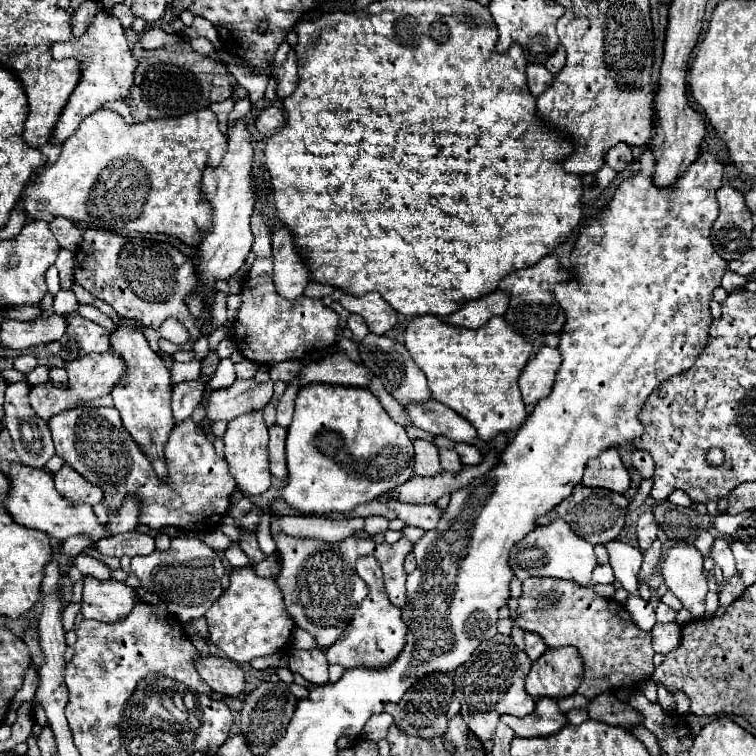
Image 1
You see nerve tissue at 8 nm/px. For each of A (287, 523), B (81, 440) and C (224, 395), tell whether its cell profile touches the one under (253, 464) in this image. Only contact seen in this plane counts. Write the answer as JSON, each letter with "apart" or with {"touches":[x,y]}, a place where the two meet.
{"A":"apart","B":{"touches":[229,475]},"C":{"touches":[244,414]}}

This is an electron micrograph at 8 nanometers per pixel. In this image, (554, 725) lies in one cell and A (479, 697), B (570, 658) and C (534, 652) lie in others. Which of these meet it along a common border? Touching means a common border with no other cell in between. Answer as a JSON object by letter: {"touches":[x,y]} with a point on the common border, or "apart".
{"A":{"touches":[520,716]},"B":{"touches":[547,696]},"C":"apart"}

